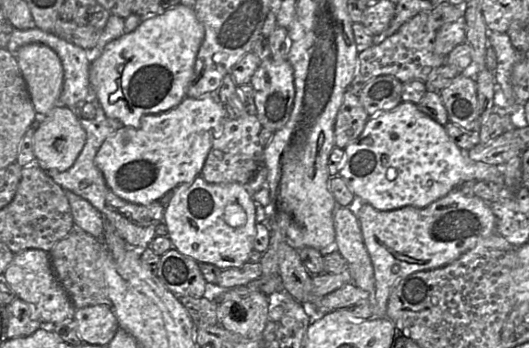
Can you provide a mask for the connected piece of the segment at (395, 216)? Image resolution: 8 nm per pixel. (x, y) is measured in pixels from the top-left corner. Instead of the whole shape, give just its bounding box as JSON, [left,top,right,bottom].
[357,190,496,318]

